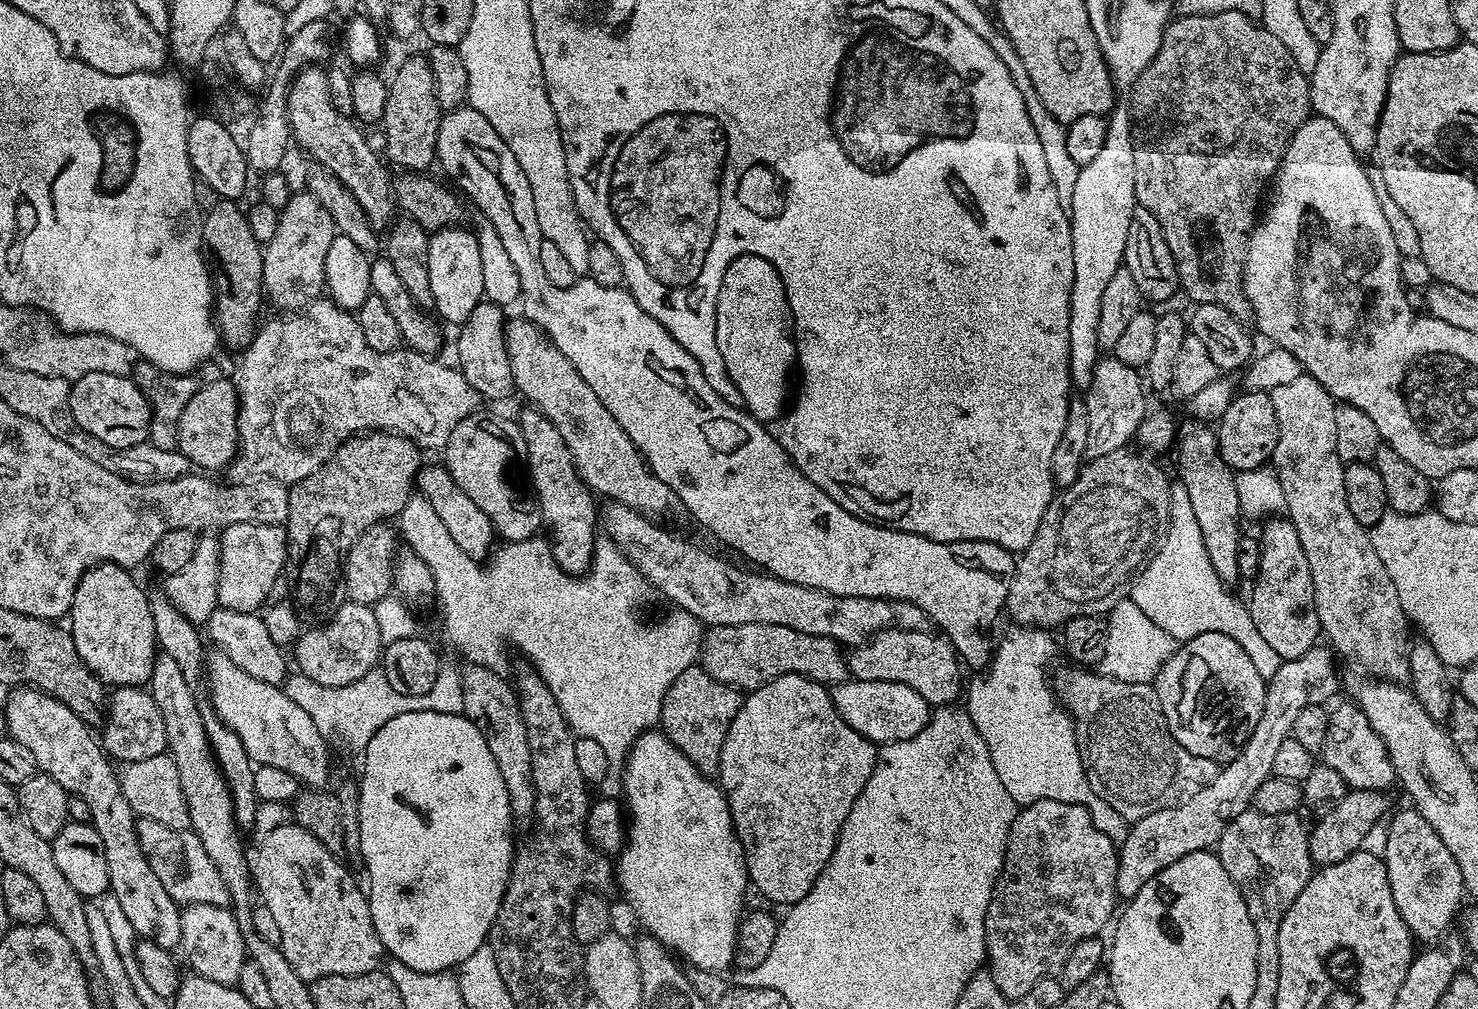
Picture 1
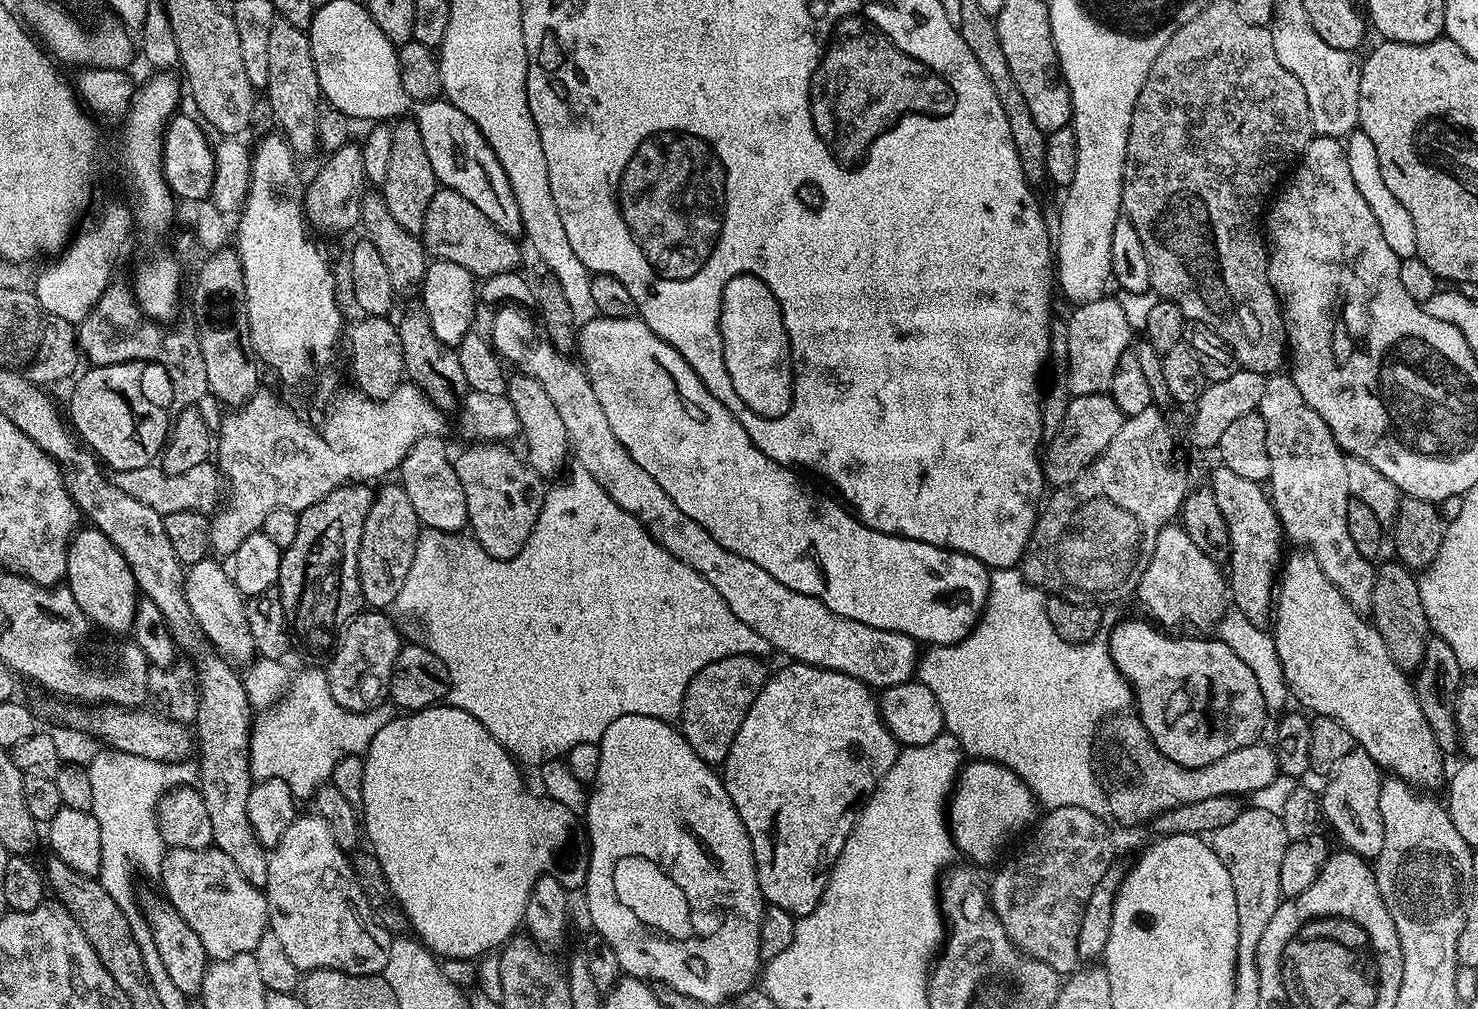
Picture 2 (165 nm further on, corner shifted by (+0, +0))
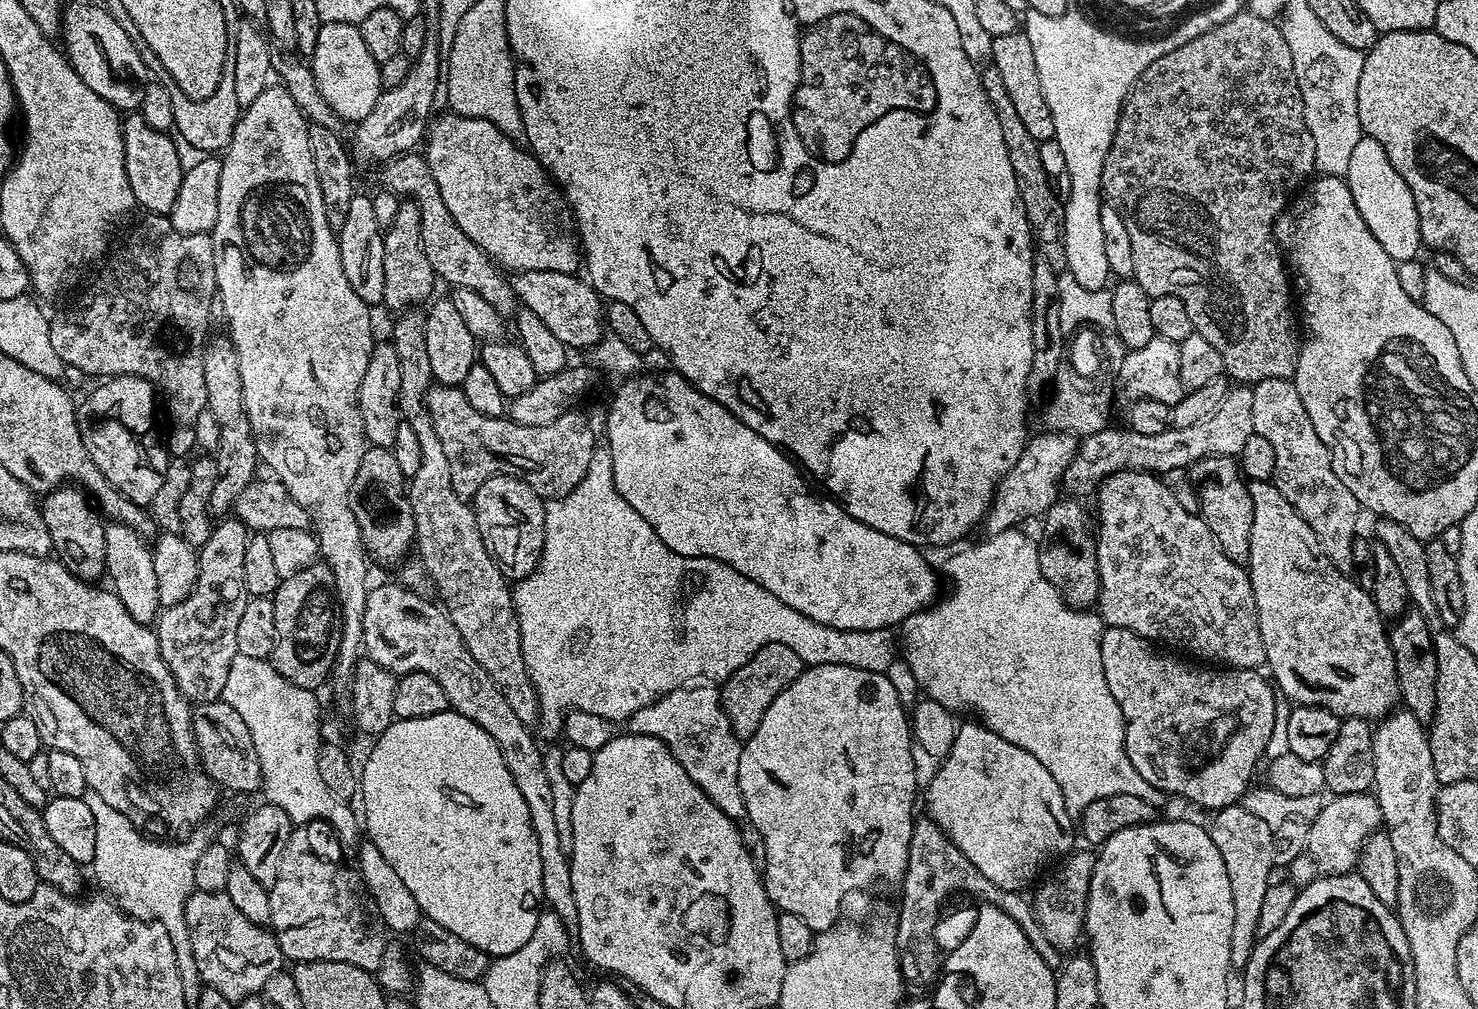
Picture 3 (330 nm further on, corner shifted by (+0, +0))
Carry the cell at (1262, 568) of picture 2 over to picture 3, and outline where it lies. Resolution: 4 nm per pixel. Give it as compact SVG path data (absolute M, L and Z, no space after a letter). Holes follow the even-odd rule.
M1211 456L1194 462L1187 469L1189 482L1197 492L1199 516L1210 526L1210 534L1222 546L1222 554L1237 562L1247 561L1250 526L1254 522L1254 502L1239 463L1231 456Z

